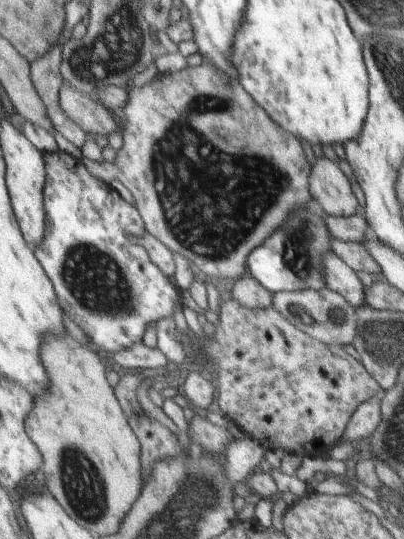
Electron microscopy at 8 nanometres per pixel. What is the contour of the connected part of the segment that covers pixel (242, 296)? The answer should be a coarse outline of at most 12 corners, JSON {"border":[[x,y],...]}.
{"border":[[249,274],[227,296],[250,308],[274,305],[274,294]]}

